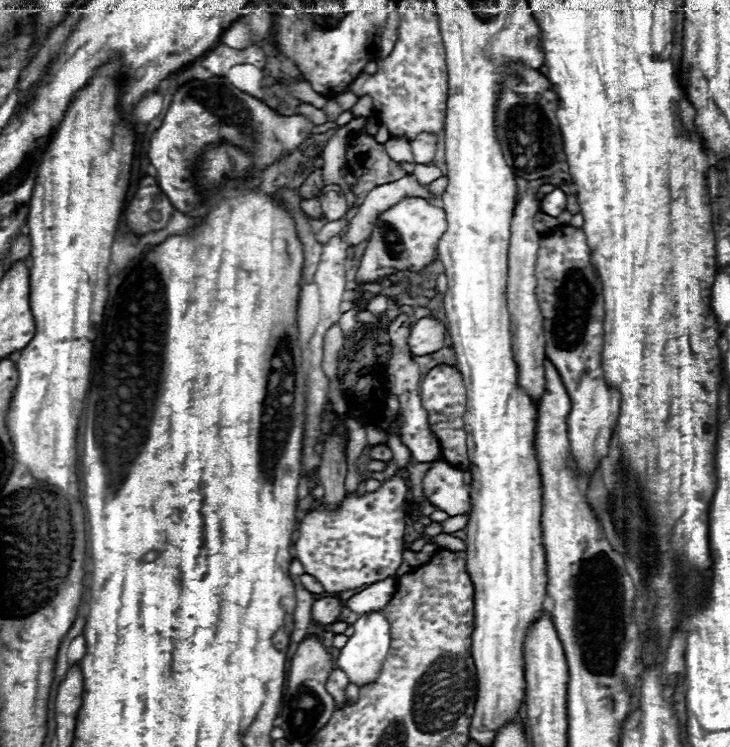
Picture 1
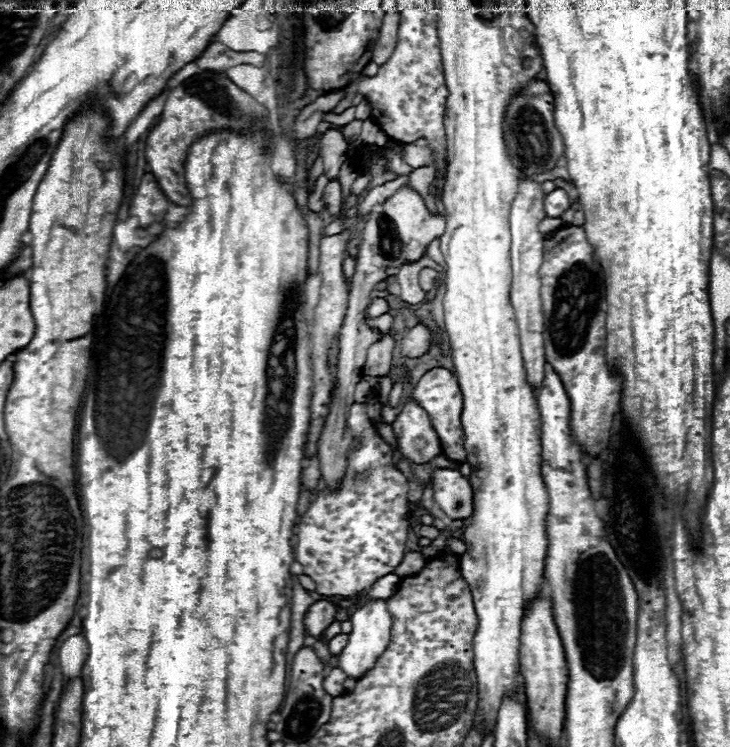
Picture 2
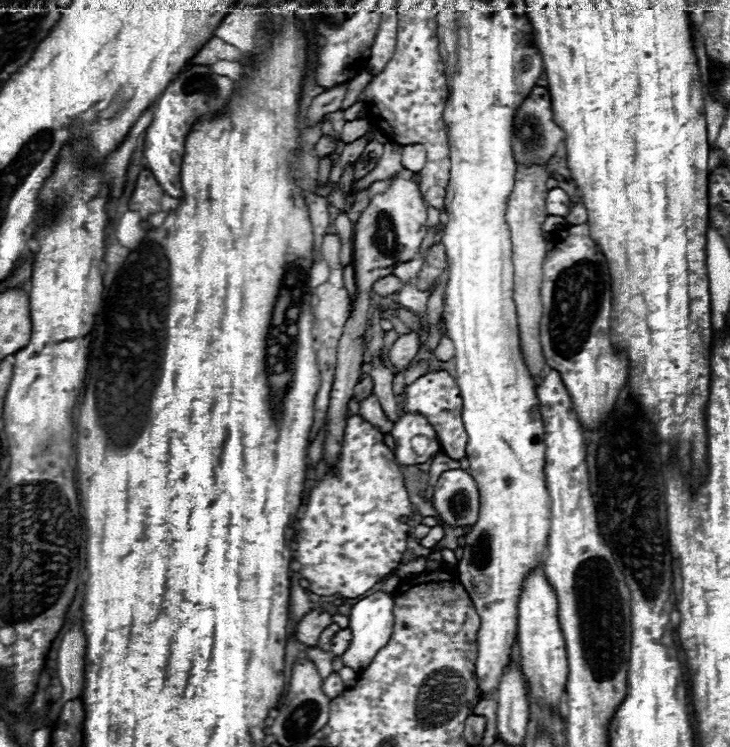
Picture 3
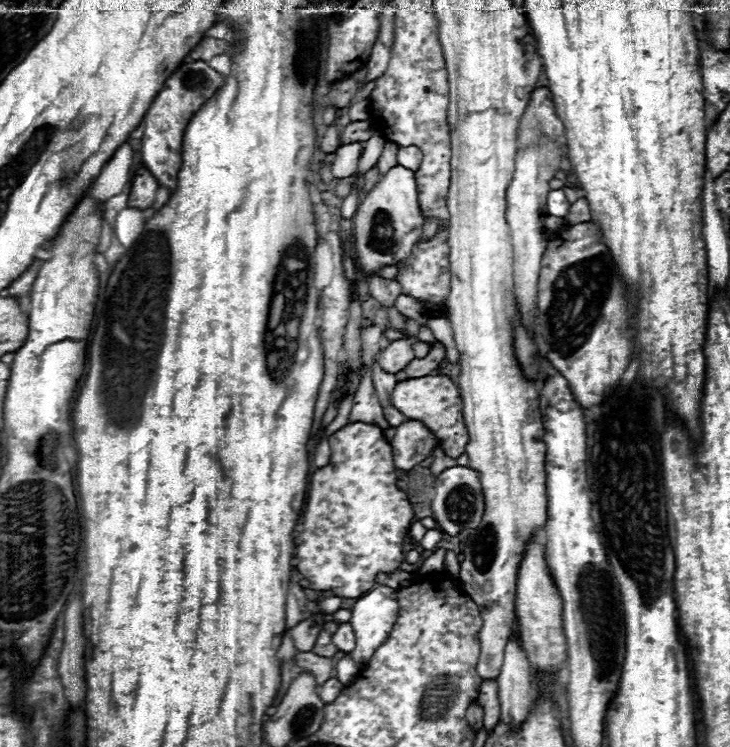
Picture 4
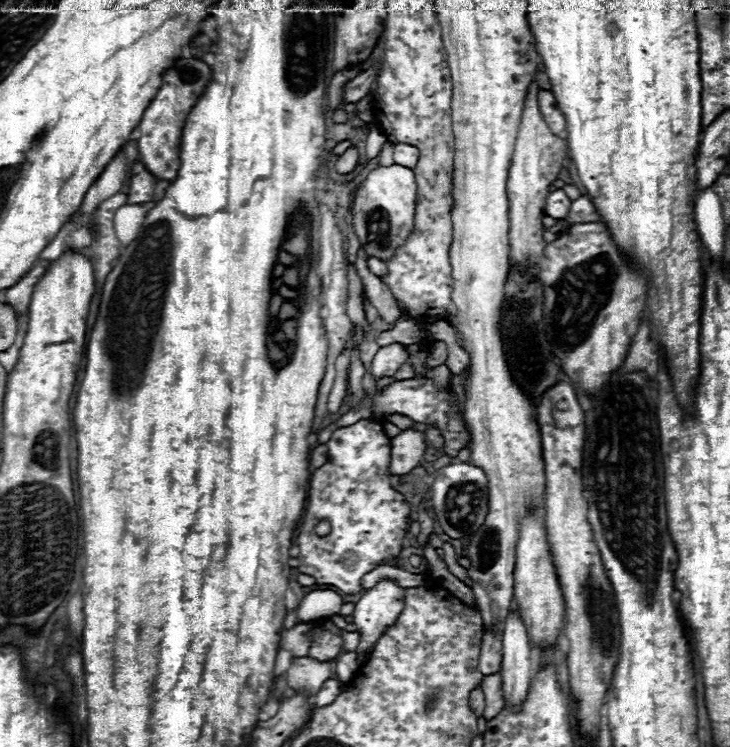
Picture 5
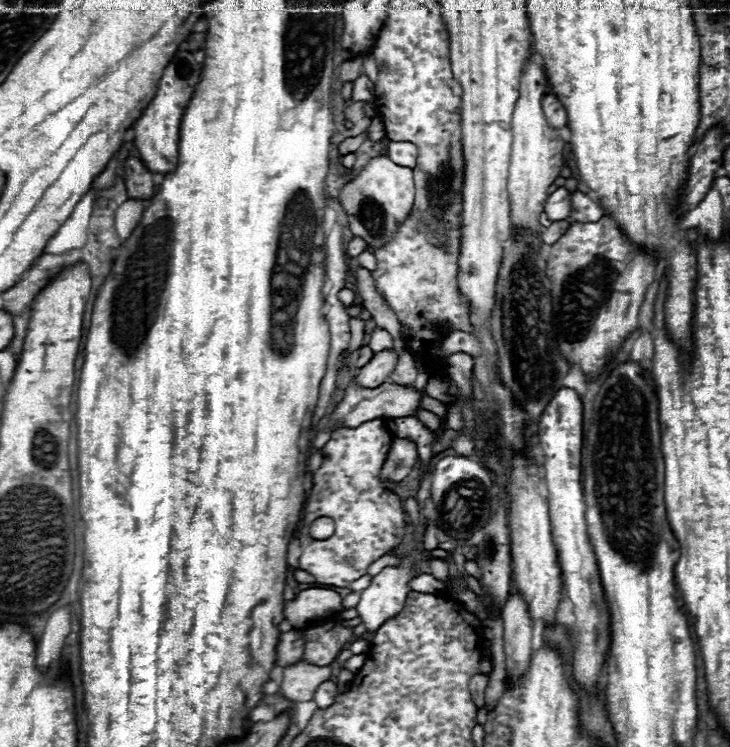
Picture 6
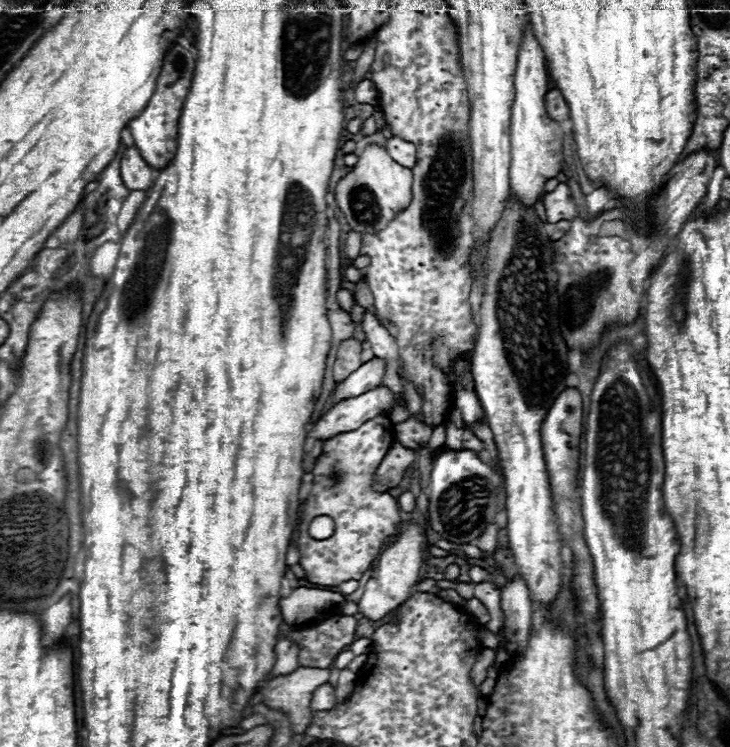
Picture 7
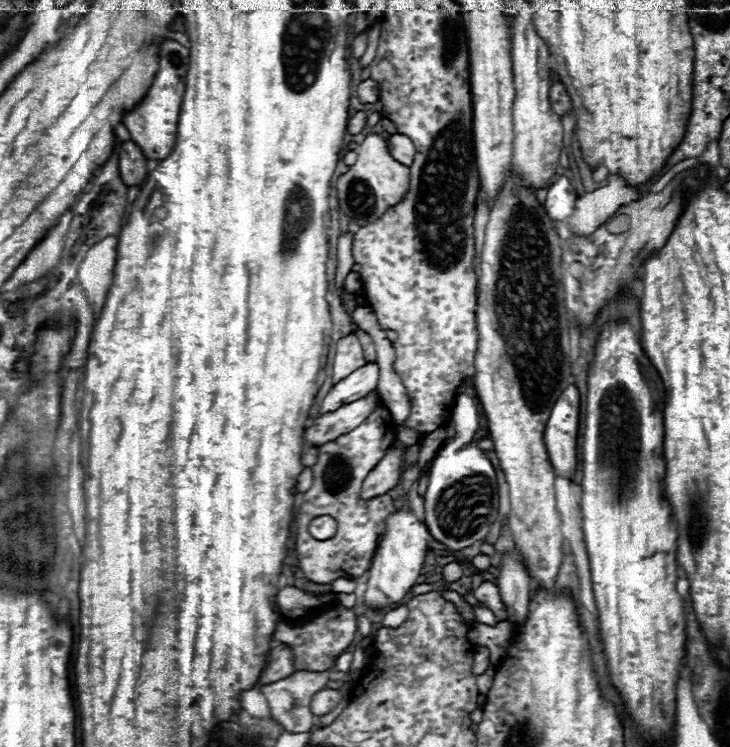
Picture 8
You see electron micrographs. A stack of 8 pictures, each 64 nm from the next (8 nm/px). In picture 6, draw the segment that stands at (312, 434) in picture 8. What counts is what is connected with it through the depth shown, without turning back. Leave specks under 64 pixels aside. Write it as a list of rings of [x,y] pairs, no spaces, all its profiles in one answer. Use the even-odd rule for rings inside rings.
[[[354,380],[346,388],[344,398],[336,404],[334,412],[330,414],[328,426],[334,422],[344,422],[346,428],[354,428],[362,422],[374,420],[374,418],[400,418],[400,416],[416,416],[416,410],[420,408],[420,392],[412,386],[400,386],[394,382],[386,382],[378,388],[360,388]]]

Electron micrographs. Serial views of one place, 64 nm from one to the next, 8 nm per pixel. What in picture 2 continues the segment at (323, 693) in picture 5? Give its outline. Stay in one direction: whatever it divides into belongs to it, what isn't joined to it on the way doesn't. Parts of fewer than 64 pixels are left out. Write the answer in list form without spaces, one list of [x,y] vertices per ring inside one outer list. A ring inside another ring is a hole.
[[[332,668],[330,674],[326,676],[324,680],[324,690],[330,694],[330,696],[342,696],[346,690],[344,690],[344,680],[346,680],[346,674],[340,670],[340,668]]]

